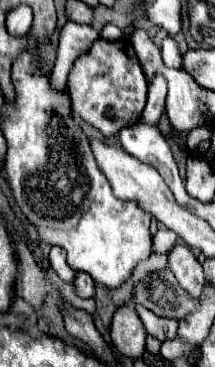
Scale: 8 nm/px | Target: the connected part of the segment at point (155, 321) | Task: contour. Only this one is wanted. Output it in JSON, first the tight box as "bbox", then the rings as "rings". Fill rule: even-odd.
{"bbox":[136,305,178,341],"rings":[[[136,305],[136,311],[144,323],[144,329],[148,335],[160,339],[160,341],[166,341],[166,339],[172,339],[178,331],[178,321],[176,319],[166,319],[166,317],[158,317],[154,315],[152,311],[148,311],[146,307],[142,305]]]}

